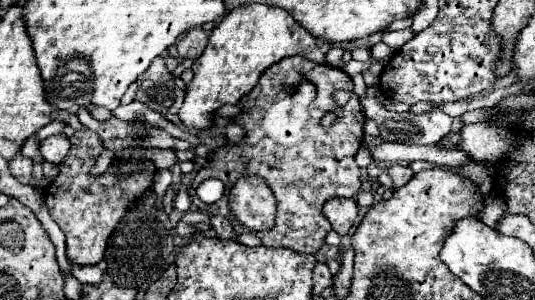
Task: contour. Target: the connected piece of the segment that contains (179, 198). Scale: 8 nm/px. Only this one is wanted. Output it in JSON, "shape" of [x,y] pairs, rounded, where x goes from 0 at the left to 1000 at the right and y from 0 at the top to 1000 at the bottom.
{"shape":[[[348,583],[340,597],[338,623],[325,667],[325,687],[338,707],[348,707],[357,687],[355,650],[350,640],[351,617],[357,613],[359,600]]]}

